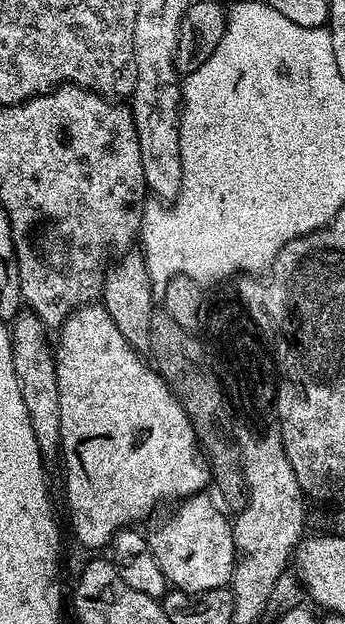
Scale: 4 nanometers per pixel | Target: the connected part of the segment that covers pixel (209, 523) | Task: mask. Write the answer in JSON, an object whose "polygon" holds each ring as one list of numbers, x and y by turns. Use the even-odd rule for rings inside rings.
{"polygon":[[206,494,188,496,177,505,170,520,148,532,148,550,164,570,167,585,180,592,225,588,233,578,234,544,231,521]]}

